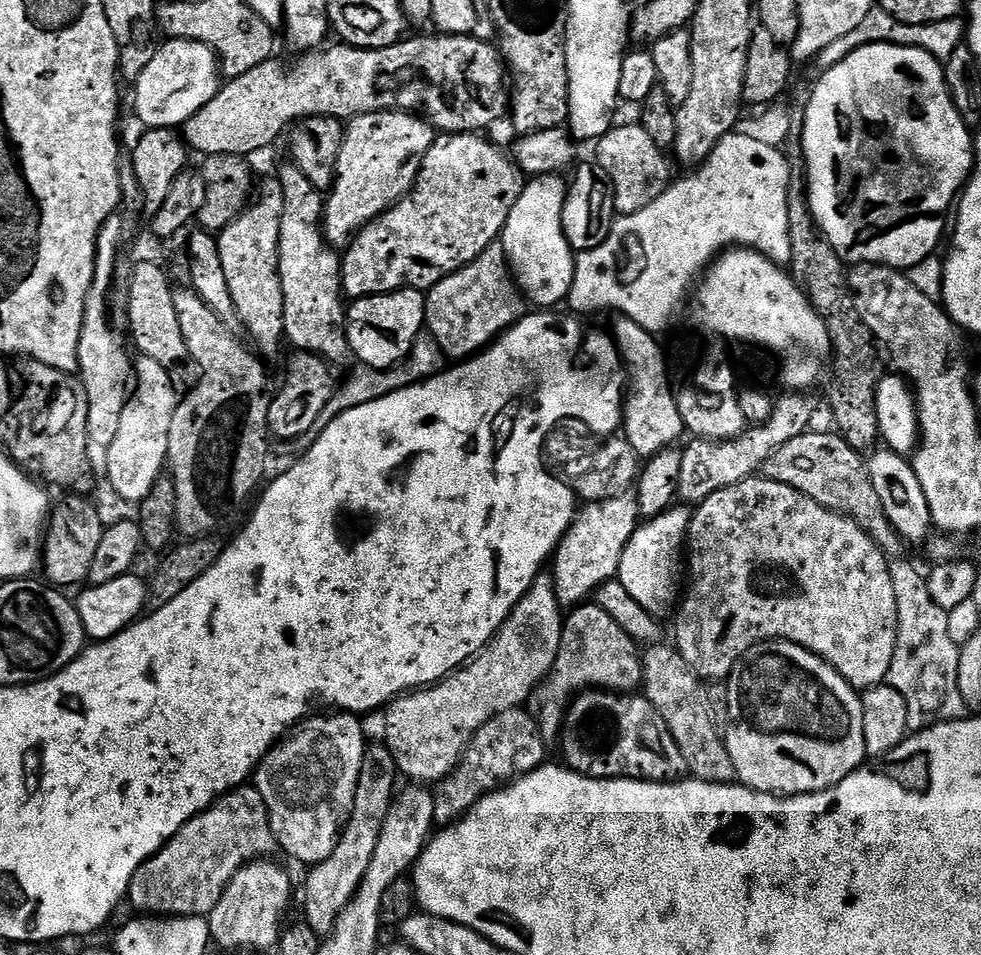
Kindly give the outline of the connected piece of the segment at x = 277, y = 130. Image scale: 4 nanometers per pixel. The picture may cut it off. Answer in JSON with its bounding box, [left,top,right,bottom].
[182,35,510,158]

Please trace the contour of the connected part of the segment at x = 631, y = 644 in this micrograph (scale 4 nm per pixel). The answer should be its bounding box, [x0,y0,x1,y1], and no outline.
[527,602,644,742]

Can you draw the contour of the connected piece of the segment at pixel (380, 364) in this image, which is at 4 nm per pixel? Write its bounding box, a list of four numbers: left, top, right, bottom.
[346,286,425,370]

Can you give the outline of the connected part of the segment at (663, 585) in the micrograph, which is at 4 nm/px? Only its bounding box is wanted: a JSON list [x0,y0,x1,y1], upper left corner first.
[618,506,689,618]

